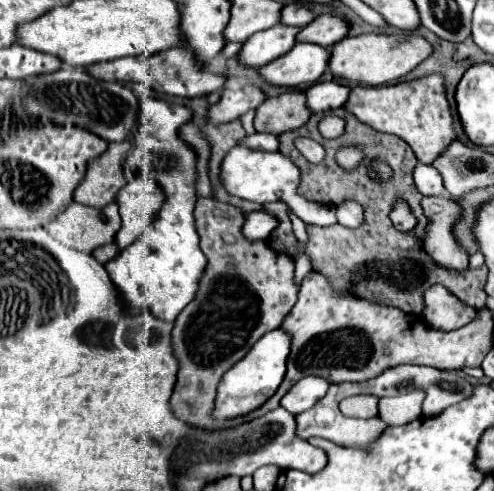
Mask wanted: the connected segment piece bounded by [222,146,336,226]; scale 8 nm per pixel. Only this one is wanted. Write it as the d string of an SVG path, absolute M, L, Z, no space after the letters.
M234 146L222 164L222 180L224 186L230 194L240 196L250 202L258 204L268 204L268 202L286 202L290 208L306 222L306 224L318 224L318 226L330 226L336 222L336 212L334 206L326 204L314 204L302 198L296 190L300 184L300 168L292 162L290 156L282 152L262 152L262 150L252 150L244 146Z

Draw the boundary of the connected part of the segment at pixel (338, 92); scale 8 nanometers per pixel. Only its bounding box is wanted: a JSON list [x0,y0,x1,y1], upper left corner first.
[308,80,350,112]

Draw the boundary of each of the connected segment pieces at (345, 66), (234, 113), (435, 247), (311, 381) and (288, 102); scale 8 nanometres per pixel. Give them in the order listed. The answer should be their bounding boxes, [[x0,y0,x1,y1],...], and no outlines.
[[330,32,432,86],[210,88,266,124],[422,196,468,270],[282,376,328,414],[254,90,312,134]]

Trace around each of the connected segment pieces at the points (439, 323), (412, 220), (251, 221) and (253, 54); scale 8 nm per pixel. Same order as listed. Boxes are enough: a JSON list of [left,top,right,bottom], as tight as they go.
[[422,285,476,330],[390,200,418,232],[244,210,278,240],[238,24,300,66]]

